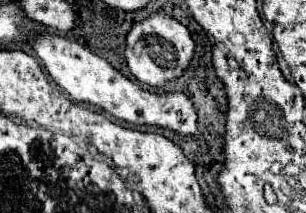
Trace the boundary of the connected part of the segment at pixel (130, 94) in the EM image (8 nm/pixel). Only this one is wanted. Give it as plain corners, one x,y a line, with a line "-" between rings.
32,34
30,44
38,58
44,62
46,70
54,78
54,82
70,94
76,102
86,102
102,108
104,112
112,114
114,118
120,118
128,124
136,126
158,126
172,130
182,136
194,136
198,128
198,116
194,110
194,104
190,98
182,92
172,94
156,94
140,88
132,80
128,80
124,74
120,74
116,68
112,68
104,58
92,54
86,46
70,42
68,38
58,38
54,34

